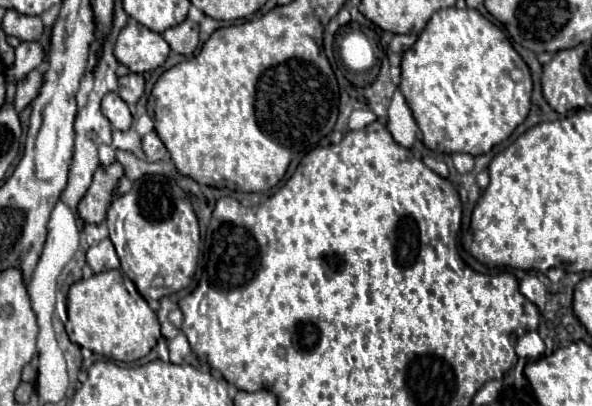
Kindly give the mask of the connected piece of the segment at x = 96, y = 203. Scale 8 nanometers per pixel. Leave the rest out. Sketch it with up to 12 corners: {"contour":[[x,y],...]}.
{"contour":[[121,163],[99,167],[79,201],[85,223],[105,221]]}

